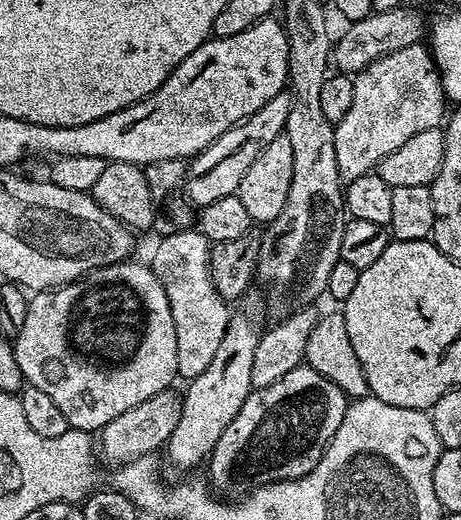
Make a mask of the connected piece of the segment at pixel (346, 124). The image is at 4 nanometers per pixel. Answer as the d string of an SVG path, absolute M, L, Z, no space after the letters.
M426 44L401 47L401 51L393 51L365 67L360 73L354 74L353 107L335 125L335 146L337 147L337 167L344 182L351 182L361 175L372 172L385 155L397 151L413 135L420 131L438 129L444 124L445 98L443 96L443 79L436 65L434 56Z

